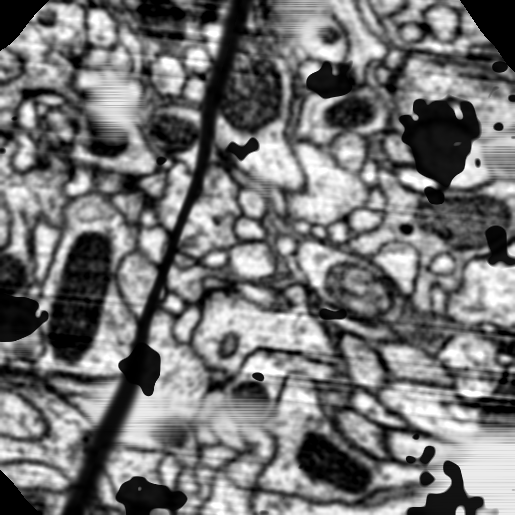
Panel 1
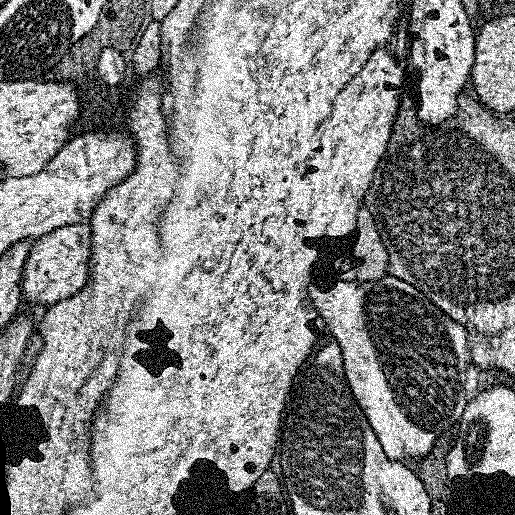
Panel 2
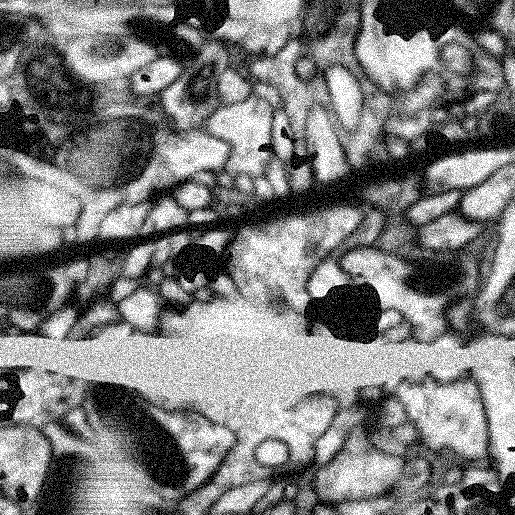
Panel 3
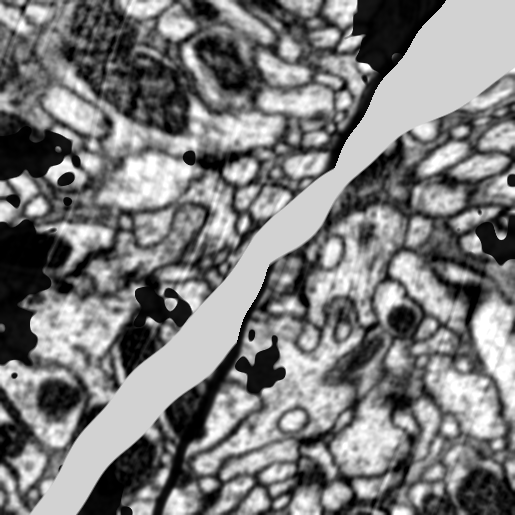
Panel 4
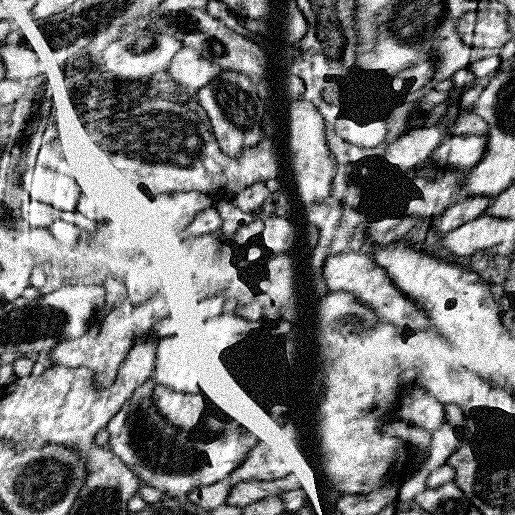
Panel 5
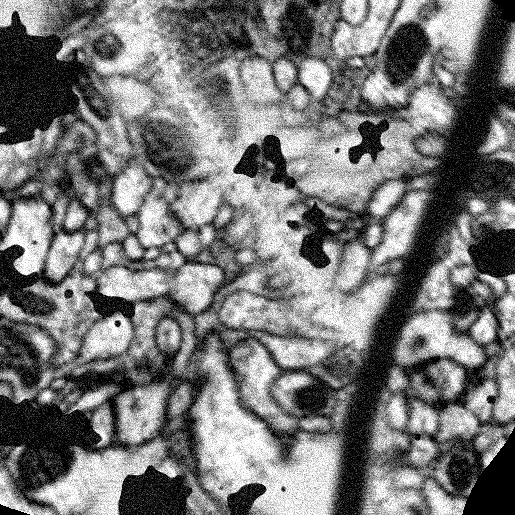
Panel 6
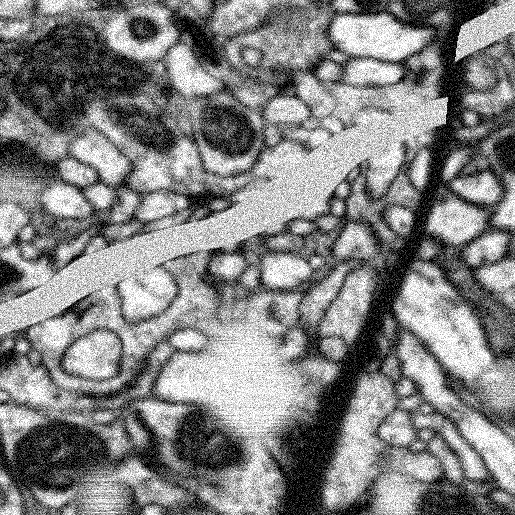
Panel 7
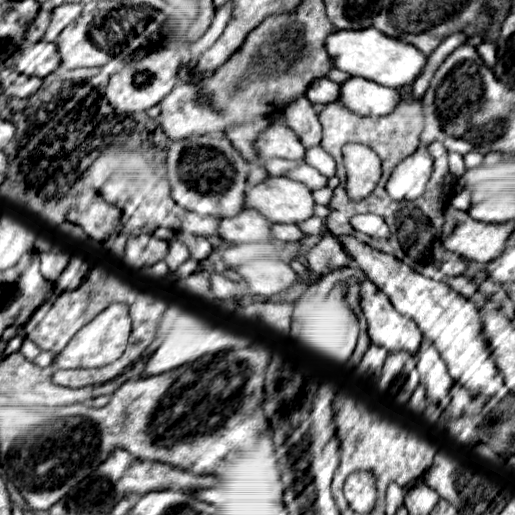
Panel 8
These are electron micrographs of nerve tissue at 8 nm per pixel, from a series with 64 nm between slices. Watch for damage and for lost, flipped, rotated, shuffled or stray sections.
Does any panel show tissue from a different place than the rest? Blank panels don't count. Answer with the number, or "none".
2

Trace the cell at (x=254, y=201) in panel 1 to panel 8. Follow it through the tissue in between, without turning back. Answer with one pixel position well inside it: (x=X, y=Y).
(x=250, y=227)

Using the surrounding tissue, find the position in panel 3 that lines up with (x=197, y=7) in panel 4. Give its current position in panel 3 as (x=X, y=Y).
(x=185, y=52)

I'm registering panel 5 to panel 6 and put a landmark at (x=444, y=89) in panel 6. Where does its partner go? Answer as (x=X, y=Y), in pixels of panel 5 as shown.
(x=41, y=366)

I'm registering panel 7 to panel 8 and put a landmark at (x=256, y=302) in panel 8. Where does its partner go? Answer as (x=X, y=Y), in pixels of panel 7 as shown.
(x=273, y=292)

